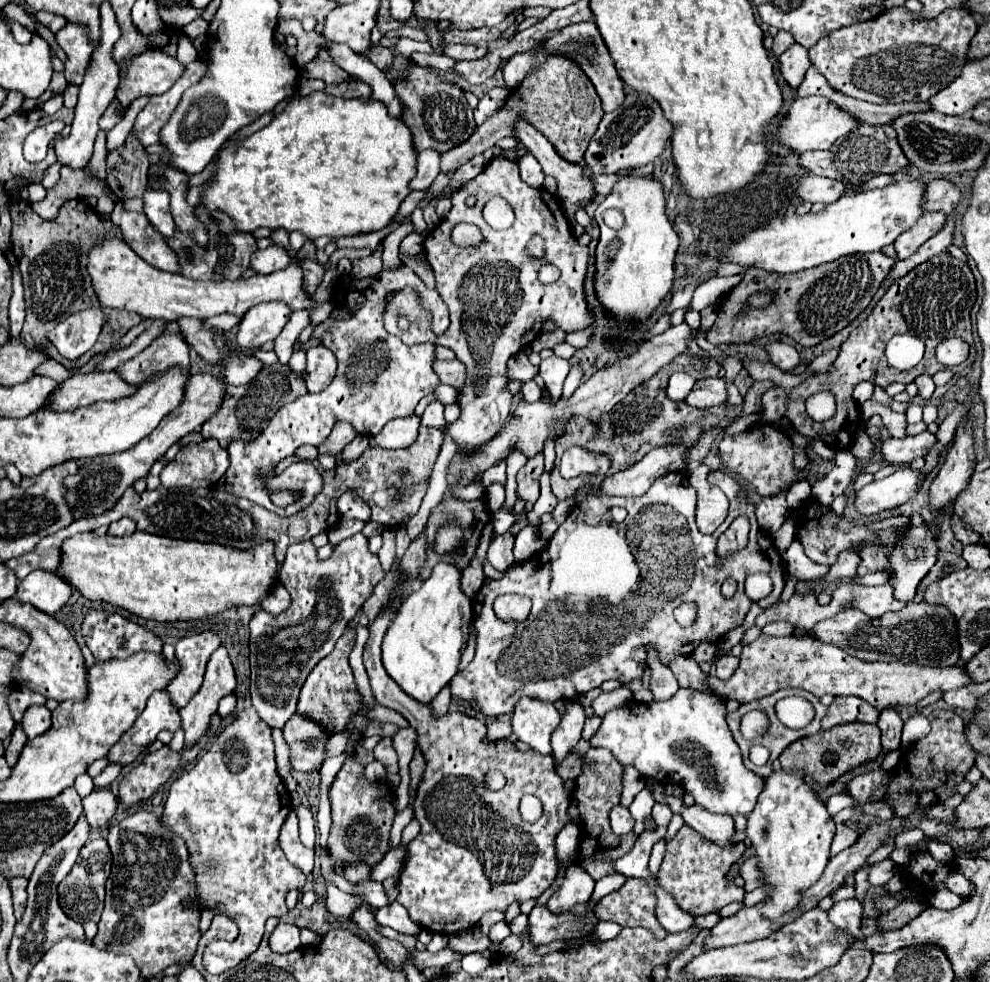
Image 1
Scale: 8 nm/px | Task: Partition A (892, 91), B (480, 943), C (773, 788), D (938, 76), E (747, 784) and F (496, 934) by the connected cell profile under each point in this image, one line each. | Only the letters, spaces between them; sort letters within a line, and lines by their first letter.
A D
B
C
E
F

